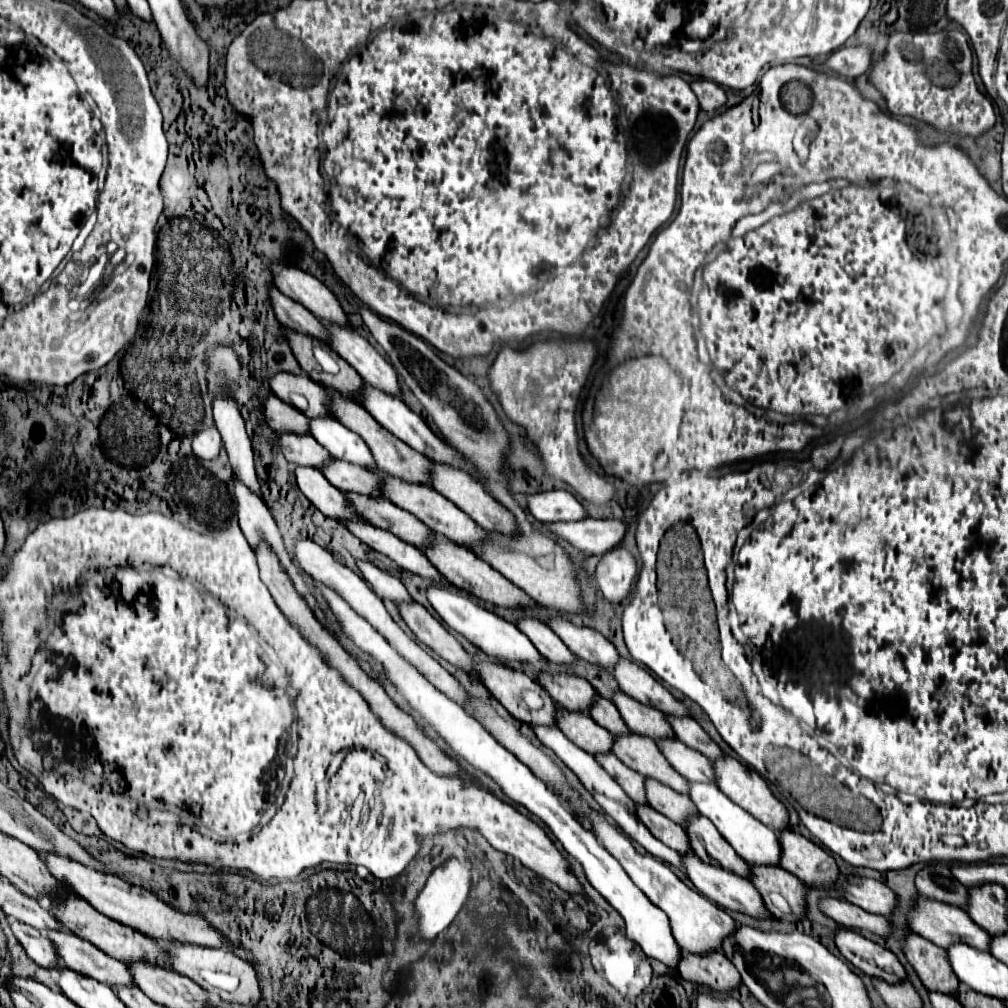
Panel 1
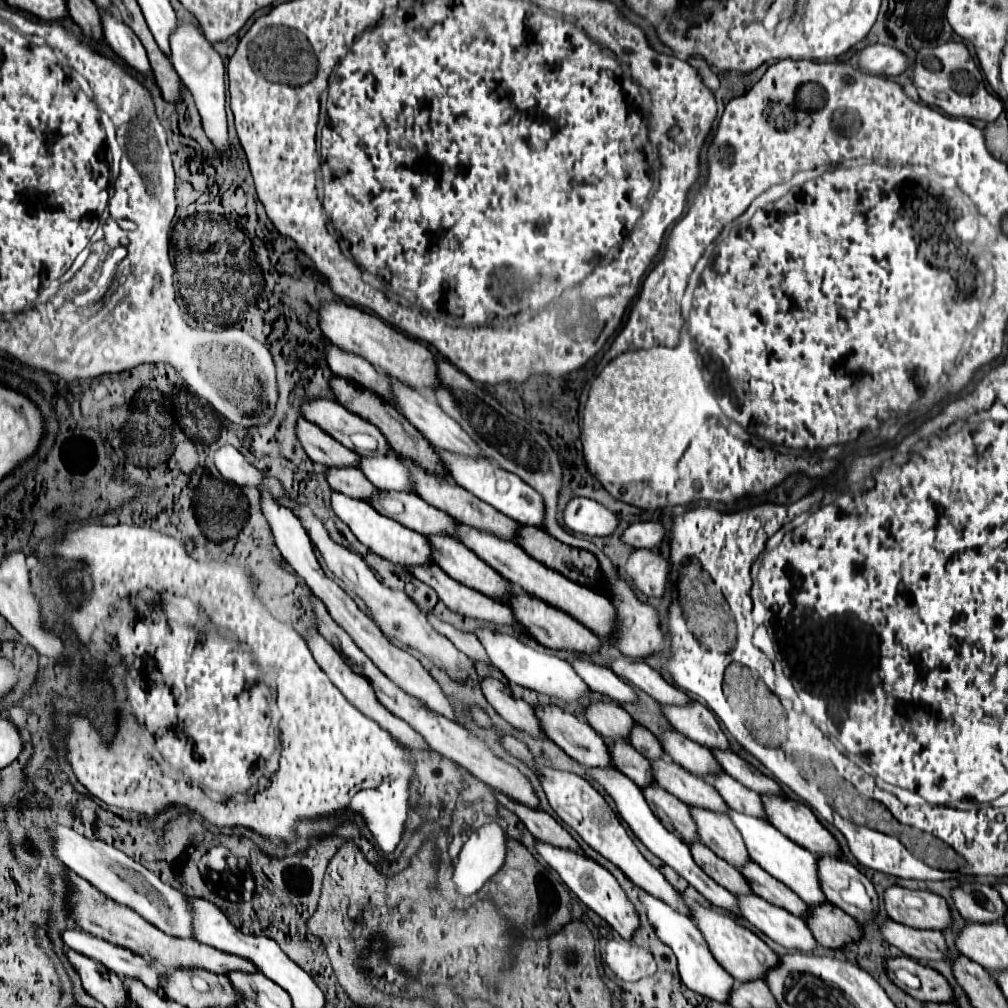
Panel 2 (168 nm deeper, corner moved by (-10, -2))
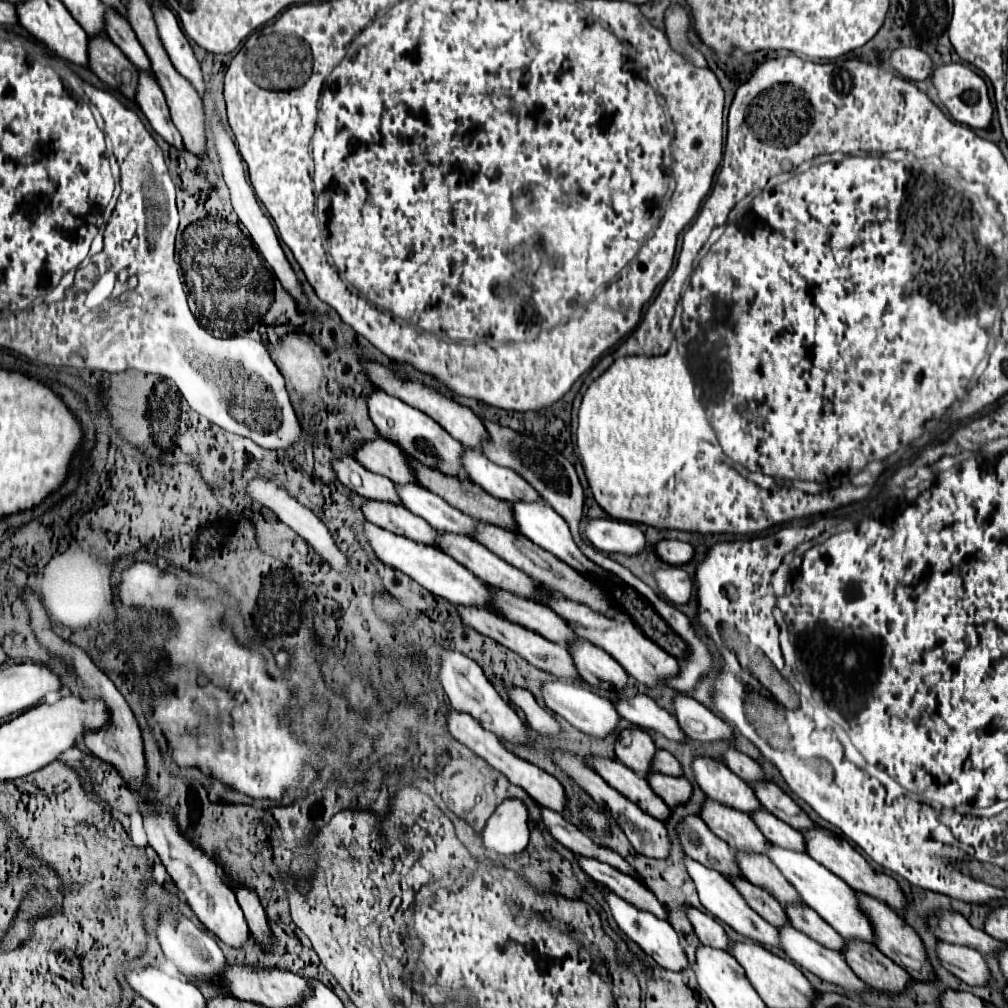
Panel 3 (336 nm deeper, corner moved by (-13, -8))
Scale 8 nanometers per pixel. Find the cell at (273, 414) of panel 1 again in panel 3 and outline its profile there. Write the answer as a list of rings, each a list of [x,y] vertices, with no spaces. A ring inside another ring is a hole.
[[[338,456],[332,462],[332,470],[334,470],[336,478],[346,488],[360,494],[362,498],[386,500],[386,502],[400,504],[400,500],[394,492],[394,482],[390,482],[386,476],[380,476],[380,474],[374,474],[374,472],[366,470],[352,456]]]

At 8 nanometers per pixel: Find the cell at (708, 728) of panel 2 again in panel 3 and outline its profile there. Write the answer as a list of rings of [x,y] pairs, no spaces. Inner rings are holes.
[[[730,746],[722,752],[722,760],[726,766],[730,766],[736,772],[736,776],[740,776],[746,782],[764,780],[764,774],[762,774],[758,762],[754,762],[750,756],[738,752],[734,746]]]

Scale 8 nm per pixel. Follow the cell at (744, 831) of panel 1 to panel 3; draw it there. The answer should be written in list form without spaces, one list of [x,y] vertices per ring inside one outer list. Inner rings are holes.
[[[766,844],[766,856],[786,876],[786,880],[794,884],[804,904],[816,910],[842,938],[862,938],[866,942],[874,942],[870,922],[866,922],[866,918],[862,916],[854,890],[846,882],[842,882],[836,874],[832,874],[828,868],[824,868],[822,864],[806,856],[806,852],[794,852],[794,850],[776,846],[776,844]]]

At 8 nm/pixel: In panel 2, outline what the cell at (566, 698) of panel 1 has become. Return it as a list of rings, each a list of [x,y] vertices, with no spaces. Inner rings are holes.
[[[601,700],[593,702],[587,712],[587,722],[597,730],[605,742],[615,742],[615,740],[629,740],[631,726],[635,726],[635,720],[615,702]]]

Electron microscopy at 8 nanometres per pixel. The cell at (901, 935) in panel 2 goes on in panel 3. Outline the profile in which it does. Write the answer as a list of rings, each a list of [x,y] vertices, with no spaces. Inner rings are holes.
[[[938,942],[936,954],[938,954],[940,964],[950,974],[964,980],[966,984],[988,984],[990,972],[988,972],[988,966],[986,966],[980,952],[976,952],[968,946]]]

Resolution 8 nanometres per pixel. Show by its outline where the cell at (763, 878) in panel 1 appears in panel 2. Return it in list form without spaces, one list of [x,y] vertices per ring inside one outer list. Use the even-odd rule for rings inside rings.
[[[833,904],[811,906],[807,926],[811,928],[815,940],[829,950],[841,950],[853,942],[859,942],[863,936],[861,926]]]

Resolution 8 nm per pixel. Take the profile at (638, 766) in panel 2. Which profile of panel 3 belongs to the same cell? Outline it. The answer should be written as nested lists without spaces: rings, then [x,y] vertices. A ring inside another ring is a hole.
[[[648,772],[646,776],[650,788],[668,804],[668,806],[676,806],[682,804],[690,798],[692,794],[692,786],[686,778],[682,776],[666,776],[666,774],[658,774],[658,772]]]

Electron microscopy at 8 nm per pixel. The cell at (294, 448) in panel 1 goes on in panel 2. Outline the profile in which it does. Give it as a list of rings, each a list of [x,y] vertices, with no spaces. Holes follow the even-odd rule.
[[[333,468],[333,470],[327,470],[325,476],[333,490],[345,492],[353,498],[367,500],[371,494],[375,494],[375,486],[371,482],[367,482],[365,474],[357,468],[341,468],[341,470]]]

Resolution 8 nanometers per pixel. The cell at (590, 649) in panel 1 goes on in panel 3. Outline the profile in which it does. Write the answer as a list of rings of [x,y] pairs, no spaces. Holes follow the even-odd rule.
[[[676,694],[672,698],[672,704],[674,704],[674,716],[688,738],[702,742],[732,738],[730,724],[726,724],[716,714],[712,714],[706,706],[702,706],[694,698],[686,694]]]

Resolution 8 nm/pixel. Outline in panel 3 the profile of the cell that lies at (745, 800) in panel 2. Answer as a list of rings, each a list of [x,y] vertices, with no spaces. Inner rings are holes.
[[[758,808],[758,810],[750,812],[750,818],[756,822],[760,832],[772,844],[778,844],[782,848],[794,848],[798,852],[804,850],[802,848],[802,834],[798,830],[794,830],[792,826],[788,826],[786,822],[782,822],[780,818],[776,818],[774,814],[770,814],[766,808]]]

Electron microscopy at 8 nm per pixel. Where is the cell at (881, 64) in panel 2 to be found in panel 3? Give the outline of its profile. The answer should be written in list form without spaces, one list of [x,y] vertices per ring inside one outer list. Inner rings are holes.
[[[898,48],[888,58],[894,72],[906,80],[926,80],[932,74],[932,60],[918,48]]]

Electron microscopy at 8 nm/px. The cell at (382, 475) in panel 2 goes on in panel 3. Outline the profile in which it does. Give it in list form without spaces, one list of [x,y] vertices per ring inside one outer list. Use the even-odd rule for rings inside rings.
[[[416,482],[408,484],[396,484],[396,494],[400,496],[400,502],[404,508],[408,508],[412,514],[424,518],[432,528],[442,528],[454,534],[466,534],[472,536],[474,520],[460,510],[452,508],[444,498],[438,494],[426,490],[424,486]]]

